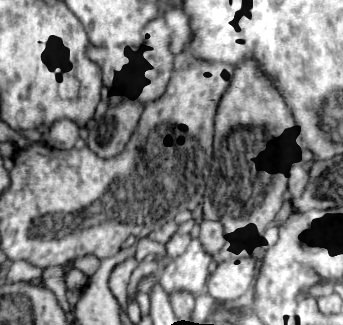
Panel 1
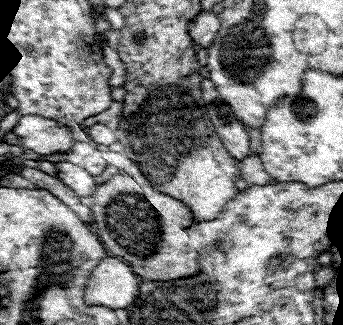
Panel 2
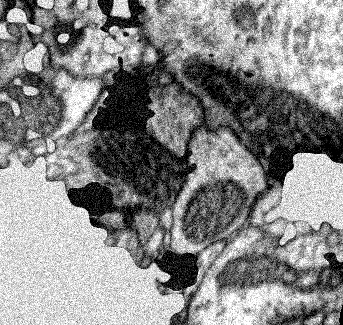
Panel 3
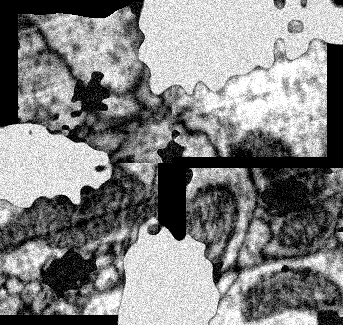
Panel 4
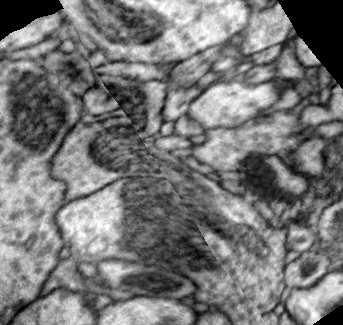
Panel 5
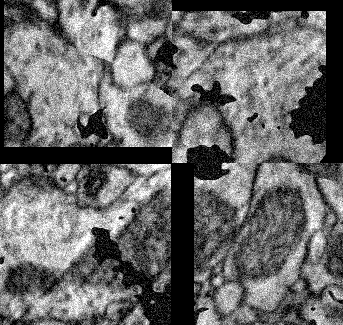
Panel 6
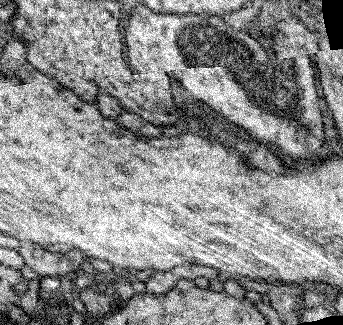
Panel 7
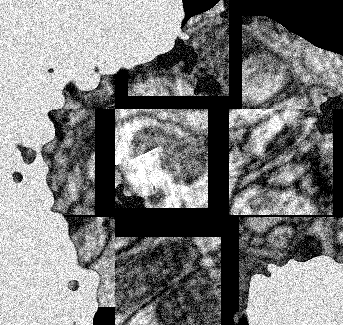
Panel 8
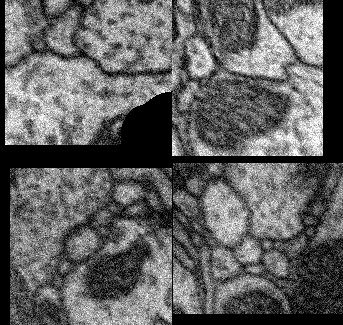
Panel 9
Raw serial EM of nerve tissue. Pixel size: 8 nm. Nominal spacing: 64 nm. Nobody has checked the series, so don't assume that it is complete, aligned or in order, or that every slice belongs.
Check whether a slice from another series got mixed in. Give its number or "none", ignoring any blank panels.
7

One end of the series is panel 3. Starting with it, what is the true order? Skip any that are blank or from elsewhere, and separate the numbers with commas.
3, 2, 9, 5, 4, 1, 6, 8

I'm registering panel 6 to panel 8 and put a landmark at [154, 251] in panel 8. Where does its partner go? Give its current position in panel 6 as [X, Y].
[278, 254]

